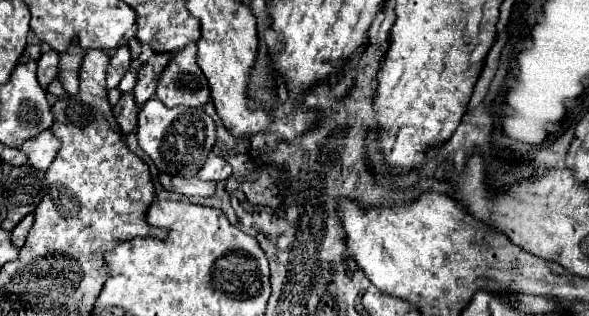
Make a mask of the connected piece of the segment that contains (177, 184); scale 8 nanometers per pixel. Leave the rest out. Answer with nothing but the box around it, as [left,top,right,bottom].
[160,174,216,196]

